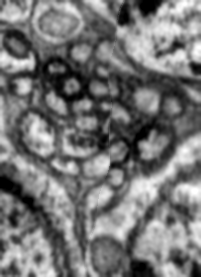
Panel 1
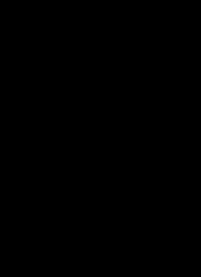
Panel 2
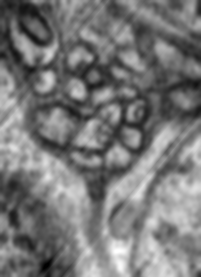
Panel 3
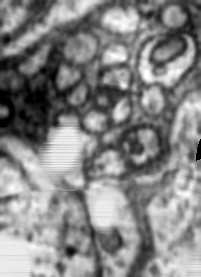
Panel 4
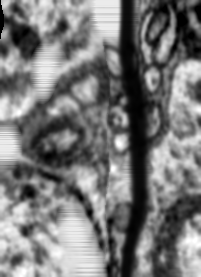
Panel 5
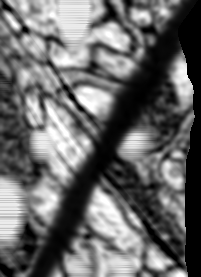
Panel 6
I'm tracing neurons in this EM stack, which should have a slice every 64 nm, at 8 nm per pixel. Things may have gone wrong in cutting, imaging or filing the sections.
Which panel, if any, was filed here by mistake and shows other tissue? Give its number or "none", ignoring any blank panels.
6

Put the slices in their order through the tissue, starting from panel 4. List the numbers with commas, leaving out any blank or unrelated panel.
4, 5, 3, 1

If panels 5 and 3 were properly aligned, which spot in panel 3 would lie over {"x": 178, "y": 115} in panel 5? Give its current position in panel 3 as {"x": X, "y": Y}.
{"x": 9, "y": 122}

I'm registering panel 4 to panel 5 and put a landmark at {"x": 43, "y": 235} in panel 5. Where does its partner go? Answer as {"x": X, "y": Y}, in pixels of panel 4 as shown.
{"x": 23, "y": 205}

